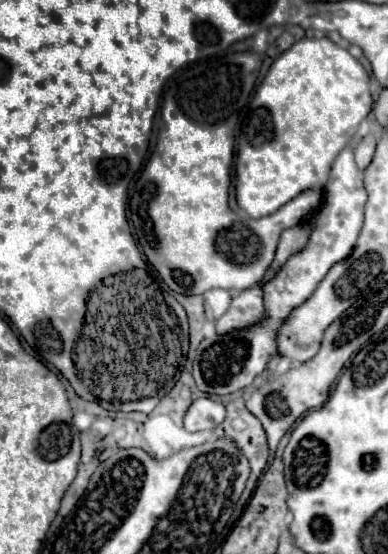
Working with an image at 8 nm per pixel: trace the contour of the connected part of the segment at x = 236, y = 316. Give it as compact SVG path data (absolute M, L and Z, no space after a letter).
M255 286L251 290L235 294L229 310L215 322L217 334L225 336L237 330L247 330L253 324L259 324L267 320L267 312L263 306L263 294L261 288Z

